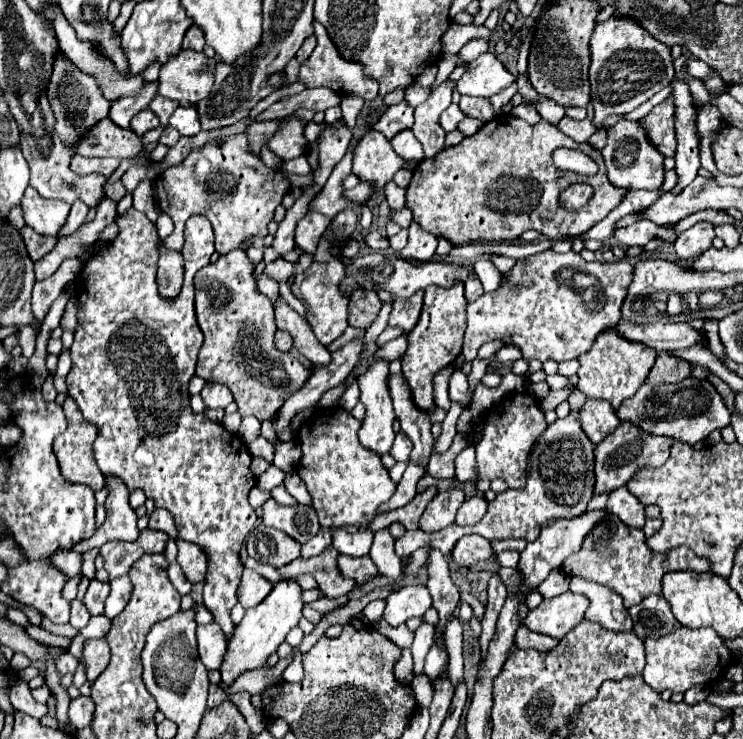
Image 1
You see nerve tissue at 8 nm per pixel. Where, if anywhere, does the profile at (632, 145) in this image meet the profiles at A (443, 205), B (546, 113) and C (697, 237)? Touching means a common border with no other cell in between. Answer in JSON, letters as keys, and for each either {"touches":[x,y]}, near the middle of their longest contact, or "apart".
{"A":{"touches":[607,174]},"B":"apart","C":"apart"}

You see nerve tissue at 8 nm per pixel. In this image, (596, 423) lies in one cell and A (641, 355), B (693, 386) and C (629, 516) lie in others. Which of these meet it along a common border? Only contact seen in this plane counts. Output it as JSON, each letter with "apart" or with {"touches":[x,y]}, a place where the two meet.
{"A":{"touches":[604,400]},"B":{"touches":[616,417]},"C":"apart"}

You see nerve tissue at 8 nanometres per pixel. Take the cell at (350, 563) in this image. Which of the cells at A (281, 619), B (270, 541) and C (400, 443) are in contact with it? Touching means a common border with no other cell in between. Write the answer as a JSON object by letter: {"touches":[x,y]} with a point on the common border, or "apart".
{"A":"apart","B":"apart","C":"apart"}

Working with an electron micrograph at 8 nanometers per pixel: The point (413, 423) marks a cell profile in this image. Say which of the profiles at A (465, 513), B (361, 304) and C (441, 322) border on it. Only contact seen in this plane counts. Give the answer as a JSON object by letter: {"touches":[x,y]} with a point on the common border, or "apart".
{"A":"apart","B":"apart","C":{"touches":[411,394]}}

